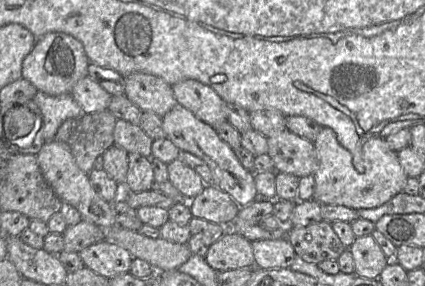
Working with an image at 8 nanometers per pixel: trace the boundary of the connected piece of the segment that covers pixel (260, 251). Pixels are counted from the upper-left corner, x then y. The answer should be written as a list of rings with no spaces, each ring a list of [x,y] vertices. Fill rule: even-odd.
[[[286,237],[251,241],[255,267],[259,269],[290,268],[296,253]]]

